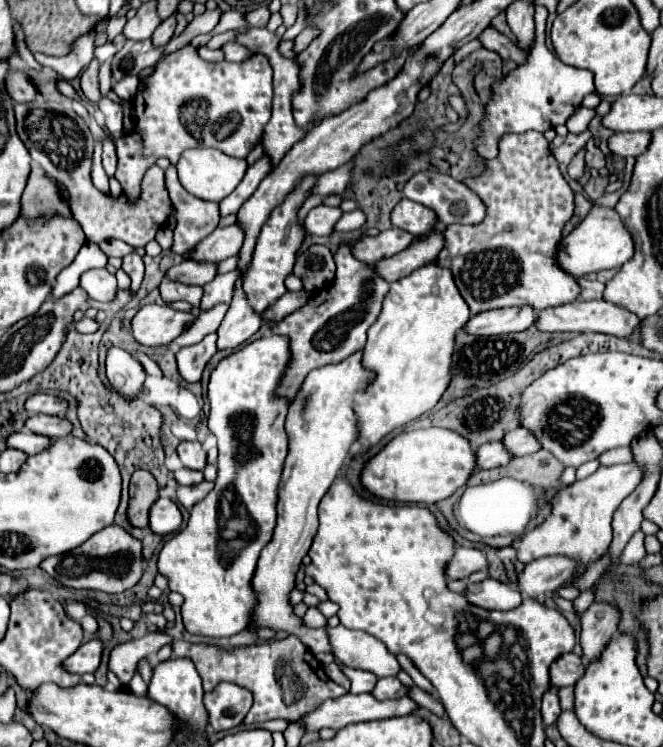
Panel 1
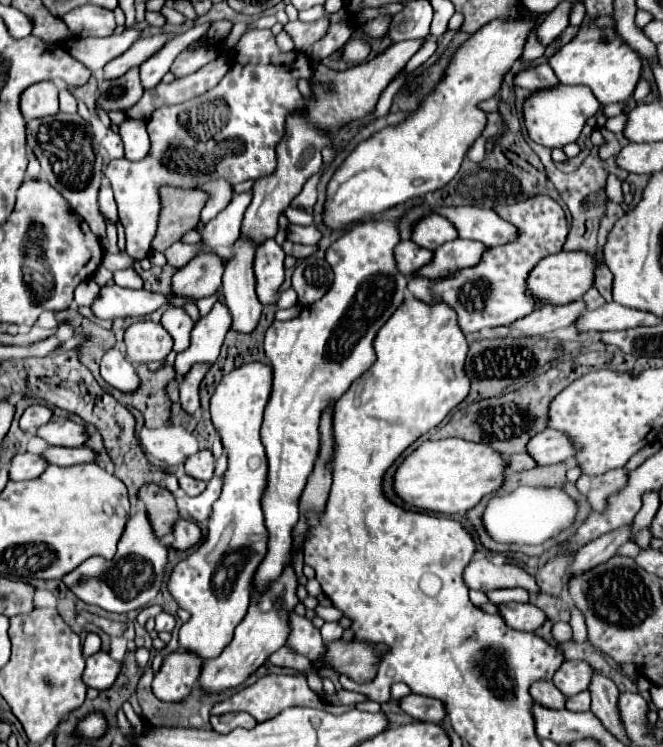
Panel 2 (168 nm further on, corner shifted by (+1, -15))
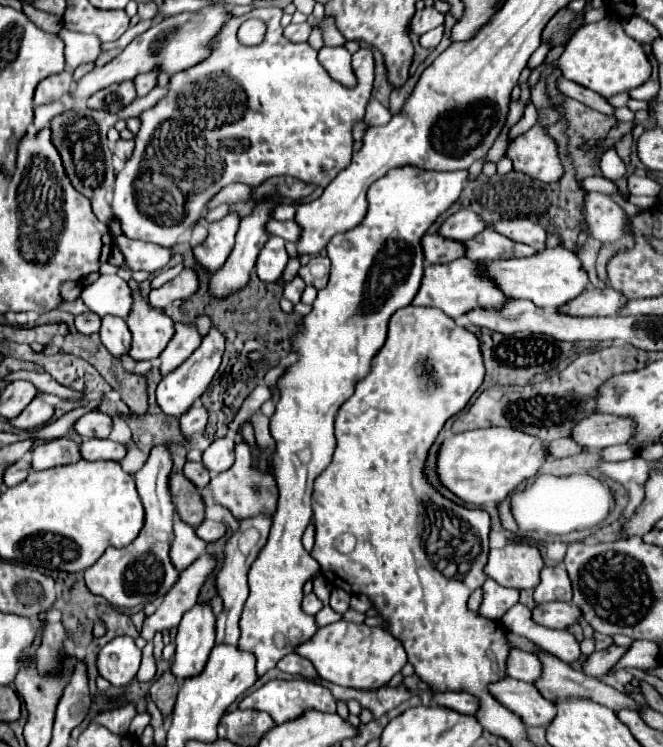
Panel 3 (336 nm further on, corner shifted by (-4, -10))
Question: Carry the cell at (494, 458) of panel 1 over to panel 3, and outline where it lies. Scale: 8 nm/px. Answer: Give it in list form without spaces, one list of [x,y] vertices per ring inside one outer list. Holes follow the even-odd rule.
[[[562,438],[562,440],[556,440],[556,442],[548,442],[546,444],[546,454],[548,456],[554,456],[554,458],[564,458],[564,456],[572,456],[576,452],[580,452],[582,448],[578,444],[574,444],[574,440],[568,440],[568,438]]]

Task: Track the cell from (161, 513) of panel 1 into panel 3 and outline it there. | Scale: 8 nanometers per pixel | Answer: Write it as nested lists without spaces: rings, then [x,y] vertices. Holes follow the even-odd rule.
[[[208,518],[196,528],[196,534],[200,534],[200,538],[204,538],[204,542],[216,542],[220,536],[224,536],[224,532],[226,532],[226,528],[220,522],[214,522]]]

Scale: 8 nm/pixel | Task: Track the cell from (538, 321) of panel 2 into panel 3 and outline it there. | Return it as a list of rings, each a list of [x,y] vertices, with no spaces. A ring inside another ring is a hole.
[[[604,286],[582,292],[576,300],[560,306],[560,312],[572,316],[614,316],[624,302],[626,298],[622,298],[620,292]]]

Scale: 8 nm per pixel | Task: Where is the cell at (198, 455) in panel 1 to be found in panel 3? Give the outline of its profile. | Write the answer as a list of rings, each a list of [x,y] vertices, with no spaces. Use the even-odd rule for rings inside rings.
[[[232,438],[214,440],[202,454],[204,468],[210,472],[224,472],[234,462],[234,442]]]

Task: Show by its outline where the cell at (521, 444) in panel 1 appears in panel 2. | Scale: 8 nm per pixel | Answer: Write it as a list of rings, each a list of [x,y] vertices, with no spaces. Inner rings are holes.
[[[549,429],[531,439],[527,445],[527,453],[531,453],[539,465],[551,465],[551,463],[561,463],[569,461],[577,455],[577,447],[571,443],[567,433]]]

